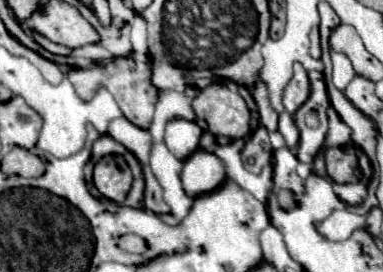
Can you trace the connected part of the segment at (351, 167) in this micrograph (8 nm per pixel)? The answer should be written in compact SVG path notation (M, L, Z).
M329 147L325 149L327 173L337 183L355 183L361 179L359 159L355 147Z

